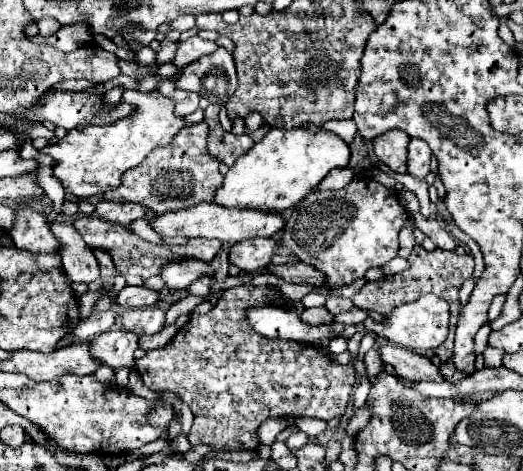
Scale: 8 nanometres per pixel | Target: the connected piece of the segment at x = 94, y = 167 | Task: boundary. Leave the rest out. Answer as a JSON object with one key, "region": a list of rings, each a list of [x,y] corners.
{"region":[[[126,91],[121,101],[134,105],[135,113],[128,119],[106,127],[86,127],[86,131],[70,131],[64,139],[48,145],[44,153],[54,159],[52,173],[62,183],[66,193],[86,199],[120,185],[122,173],[138,167],[146,155],[156,147],[166,147],[174,135],[184,127],[184,119],[174,113],[174,101],[160,93]]]}

